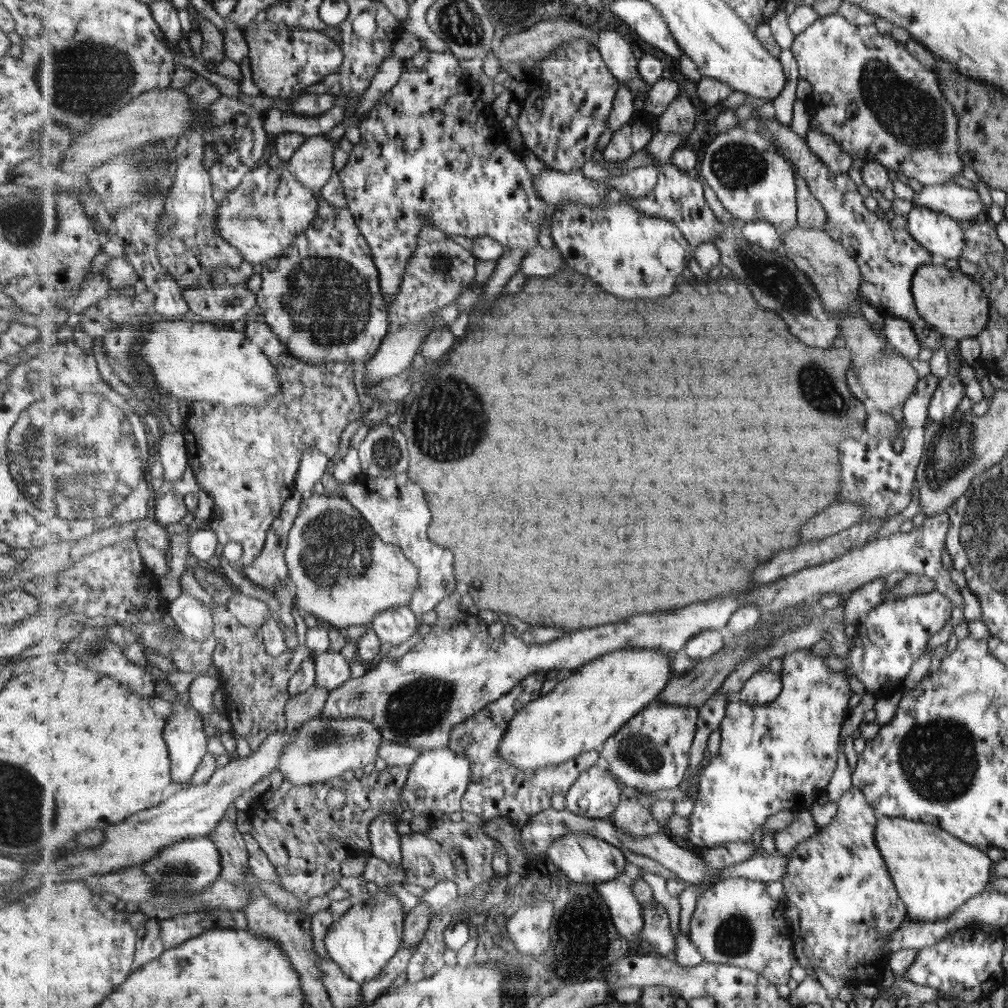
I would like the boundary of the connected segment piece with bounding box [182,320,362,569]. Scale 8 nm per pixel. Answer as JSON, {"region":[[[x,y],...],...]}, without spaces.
{"region":[[[264,320],[247,321],[247,323],[245,323],[244,332],[253,343],[263,348],[264,353],[272,360],[275,368],[278,368],[278,373],[282,378],[282,392],[280,392],[279,395],[275,395],[275,397],[267,397],[263,403],[259,403],[259,405],[255,405],[255,407],[252,407],[251,405],[227,407],[224,405],[212,404],[209,400],[191,400],[191,398],[186,398],[185,400],[188,402],[189,411],[184,430],[182,431],[186,442],[186,448],[189,453],[189,466],[196,475],[203,495],[211,496],[215,501],[214,512],[210,518],[210,528],[215,531],[219,540],[216,554],[217,556],[222,556],[223,548],[229,543],[238,543],[241,545],[241,558],[234,564],[237,569],[251,566],[261,552],[265,550],[267,536],[271,525],[282,513],[285,501],[289,500],[296,491],[296,479],[301,465],[301,458],[303,458],[305,448],[307,448],[305,444],[313,444],[315,440],[341,440],[341,434],[343,434],[345,428],[347,428],[353,420],[356,422],[357,419],[360,418],[360,412],[362,412],[361,402],[359,402],[359,392],[357,392],[357,388],[355,388],[355,368],[353,368],[351,361],[329,361],[320,365],[310,365],[309,363],[302,361],[299,357],[294,357],[291,352],[289,352],[286,344],[283,344],[279,340],[279,337],[272,331],[270,324],[267,324]]]}

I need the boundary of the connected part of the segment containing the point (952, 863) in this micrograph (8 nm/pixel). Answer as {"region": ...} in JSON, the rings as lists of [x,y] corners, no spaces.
{"region":[[[878,817],[876,841],[886,860],[889,876],[899,900],[906,905],[911,921],[934,922],[953,915],[966,901],[986,891],[991,862],[986,852],[960,841],[945,829],[931,823],[918,823],[899,817]]]}

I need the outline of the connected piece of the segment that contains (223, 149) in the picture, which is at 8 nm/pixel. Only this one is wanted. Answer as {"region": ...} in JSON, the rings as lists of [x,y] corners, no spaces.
{"region":[[[222,95],[209,106],[212,112],[214,128],[209,130],[208,141],[216,146],[219,160],[209,169],[215,195],[218,200],[223,199],[229,192],[235,190],[245,178],[245,175],[257,166],[266,149],[268,134],[264,127],[263,112],[255,110],[237,98]]]}

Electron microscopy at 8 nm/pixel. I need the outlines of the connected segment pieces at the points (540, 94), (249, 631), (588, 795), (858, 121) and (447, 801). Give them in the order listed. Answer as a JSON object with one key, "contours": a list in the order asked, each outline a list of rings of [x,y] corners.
{"contours":[[[[582,36],[573,42],[562,44],[558,50],[549,54],[545,61],[527,63],[523,81],[530,86],[531,93],[519,104],[521,116],[516,125],[522,134],[526,150],[535,153],[548,166],[548,170],[562,173],[579,170],[585,162],[594,158],[598,150],[597,138],[601,138],[601,134],[607,132],[610,116],[615,108],[615,97],[619,94],[621,84],[599,51],[597,45],[585,42]]],[[[216,604],[212,608],[217,640],[214,666],[223,673],[223,681],[227,680],[225,691],[229,692],[232,704],[228,716],[233,722],[233,731],[244,736],[252,752],[257,752],[271,735],[287,728],[285,706],[291,704],[291,678],[299,672],[301,662],[313,656],[313,651],[304,644],[273,656],[266,651],[262,627],[243,624],[227,605]]],[[[603,764],[593,765],[565,796],[565,808],[591,819],[607,819],[623,801],[621,781]]],[[[837,12],[796,35],[791,51],[799,67],[799,76],[813,85],[810,96],[819,102],[819,108],[815,108],[810,120],[810,128],[832,136],[853,158],[876,160],[888,171],[900,172],[923,187],[953,182],[954,175],[961,175],[958,119],[954,107],[944,99],[941,88],[937,90],[938,78],[929,78],[929,72],[909,56],[903,42],[895,40],[889,33],[881,34],[875,25],[852,23]]],[[[439,747],[425,751],[411,766],[401,794],[414,815],[439,819],[462,810],[462,802],[472,779],[472,764],[463,750]]]]}

